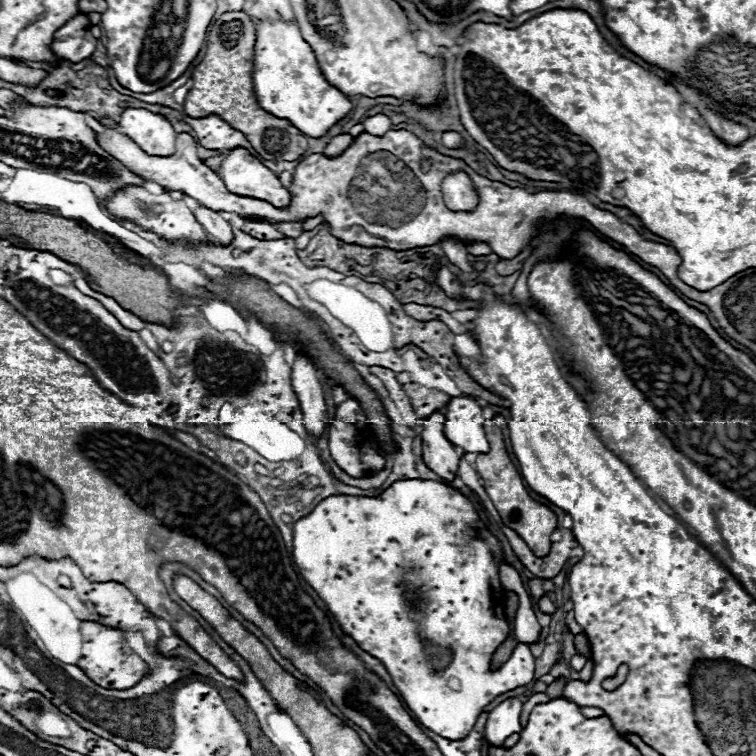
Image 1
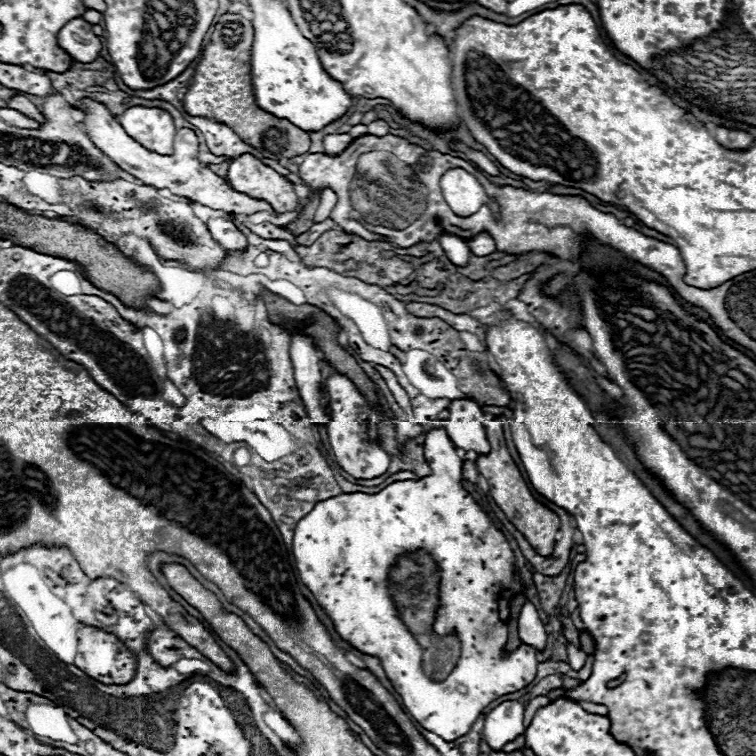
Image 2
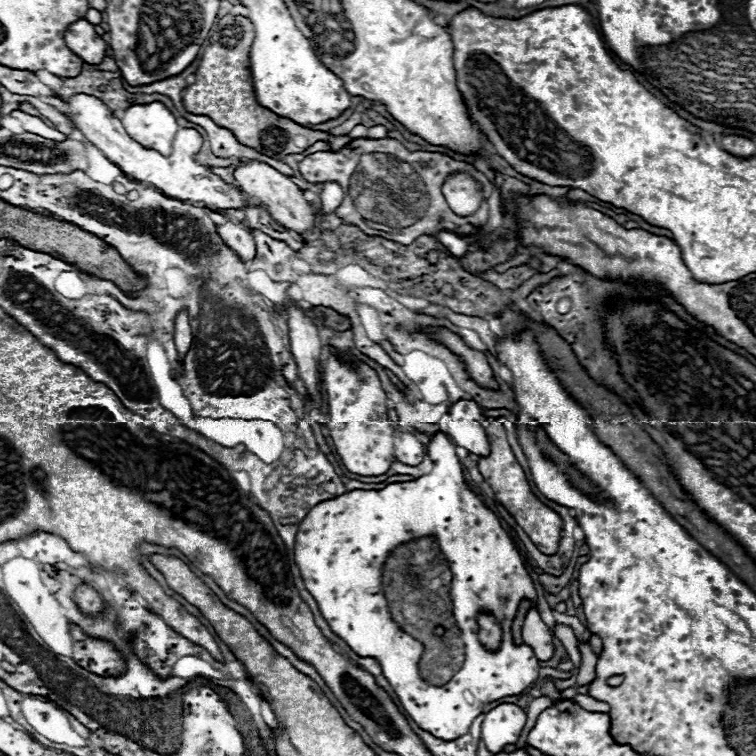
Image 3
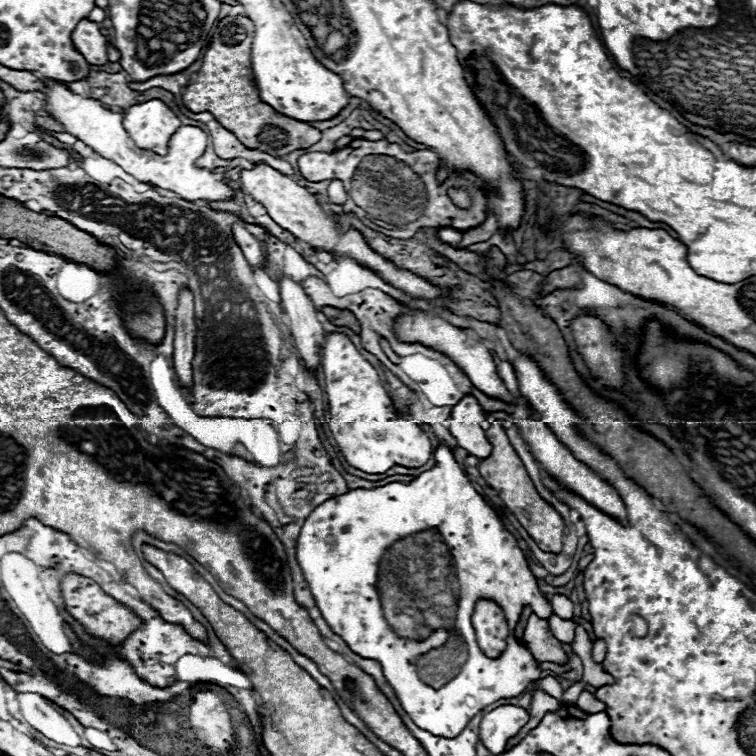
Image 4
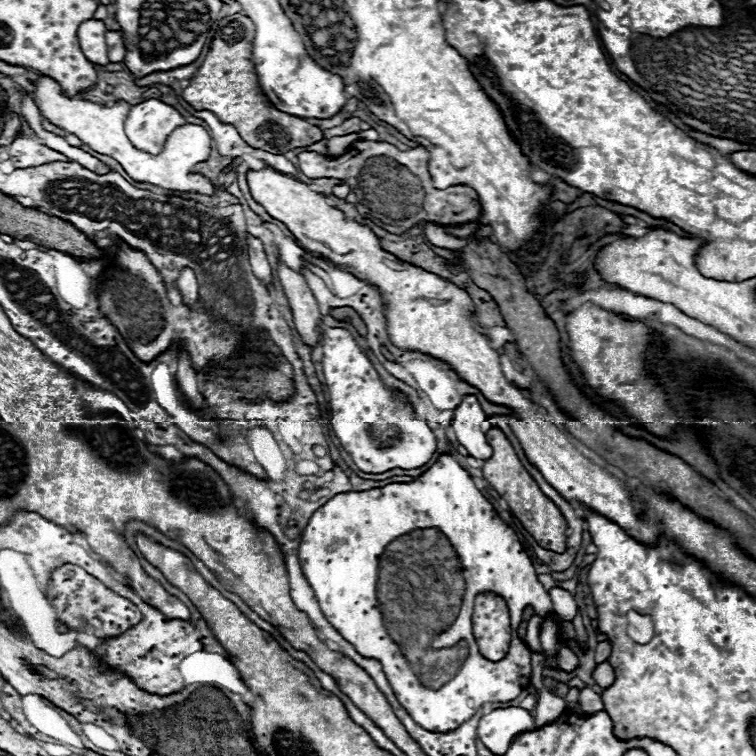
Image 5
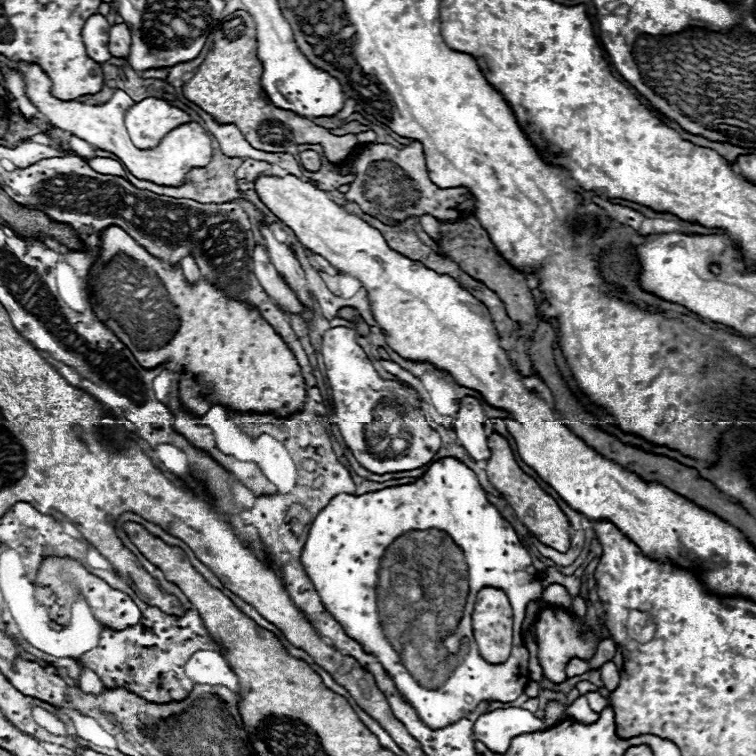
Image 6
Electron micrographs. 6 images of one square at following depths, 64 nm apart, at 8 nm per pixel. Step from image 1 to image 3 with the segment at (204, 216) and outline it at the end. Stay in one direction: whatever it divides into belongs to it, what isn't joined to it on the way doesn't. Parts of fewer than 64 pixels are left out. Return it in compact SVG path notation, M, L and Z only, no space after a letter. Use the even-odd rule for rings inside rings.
M226 222L226 224L218 226L218 234L232 250L236 250L240 254L242 260L252 260L256 256L256 242L244 226L234 224L234 222Z

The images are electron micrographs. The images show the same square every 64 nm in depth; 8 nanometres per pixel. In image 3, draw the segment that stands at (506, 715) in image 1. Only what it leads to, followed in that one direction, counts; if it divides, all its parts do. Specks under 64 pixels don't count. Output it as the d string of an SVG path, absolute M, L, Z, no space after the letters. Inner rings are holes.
M500 704L484 716L482 742L492 754L502 752L506 744L514 744L526 724L526 710L516 704Z

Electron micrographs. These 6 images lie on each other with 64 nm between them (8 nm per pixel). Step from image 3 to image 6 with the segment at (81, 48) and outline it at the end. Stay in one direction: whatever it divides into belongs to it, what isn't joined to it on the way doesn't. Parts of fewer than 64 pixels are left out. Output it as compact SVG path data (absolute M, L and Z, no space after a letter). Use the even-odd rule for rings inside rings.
M94 14L92 18L86 20L86 24L82 28L82 40L84 40L86 52L92 60L96 60L96 62L110 60L108 34L110 34L110 24L108 24L106 16Z

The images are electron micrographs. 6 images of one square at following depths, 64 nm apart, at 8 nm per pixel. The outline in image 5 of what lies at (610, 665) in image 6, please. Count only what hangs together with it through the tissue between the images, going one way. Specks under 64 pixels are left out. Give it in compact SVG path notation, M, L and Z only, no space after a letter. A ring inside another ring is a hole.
M602 662L602 664L598 664L598 668L594 670L594 680L596 680L598 686L608 688L608 686L612 686L612 682L616 680L616 674L614 674L614 670L612 670L612 666L610 666L608 662Z

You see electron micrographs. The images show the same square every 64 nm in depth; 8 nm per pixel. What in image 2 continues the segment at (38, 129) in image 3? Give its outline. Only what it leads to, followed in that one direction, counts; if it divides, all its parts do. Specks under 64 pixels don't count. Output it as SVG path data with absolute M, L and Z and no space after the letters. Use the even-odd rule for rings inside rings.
M8 108L8 114L6 114L4 120L14 122L18 128L34 128L34 130L40 128L40 122L38 122L38 120L28 118L28 116L24 116L22 112L16 112L16 110L10 110L10 108Z

